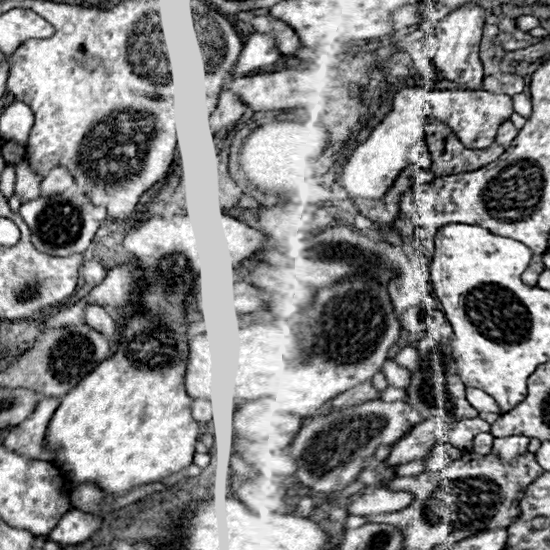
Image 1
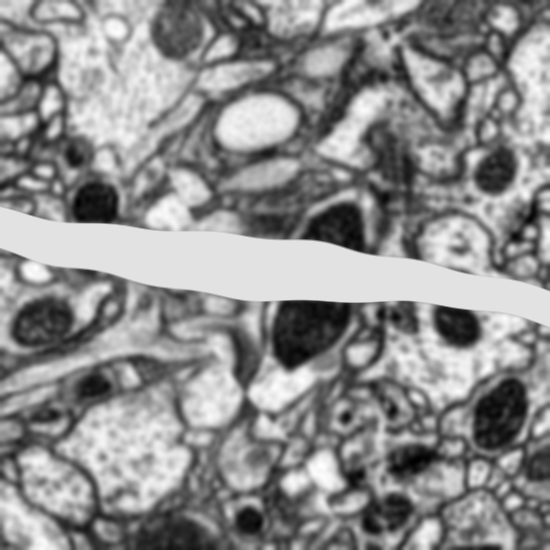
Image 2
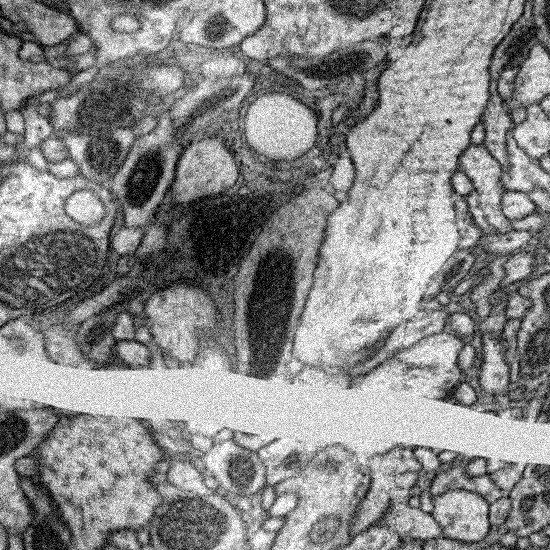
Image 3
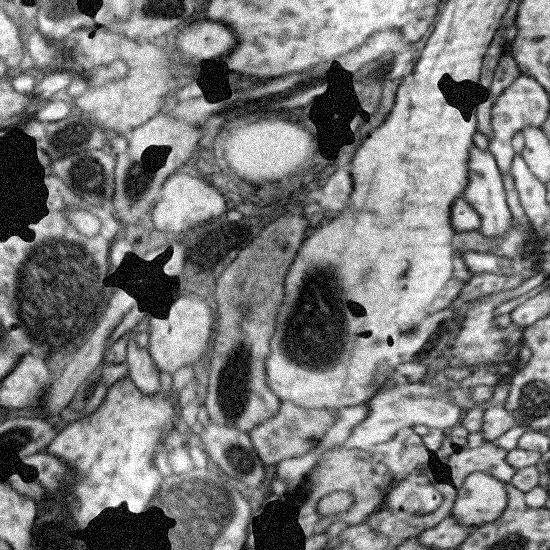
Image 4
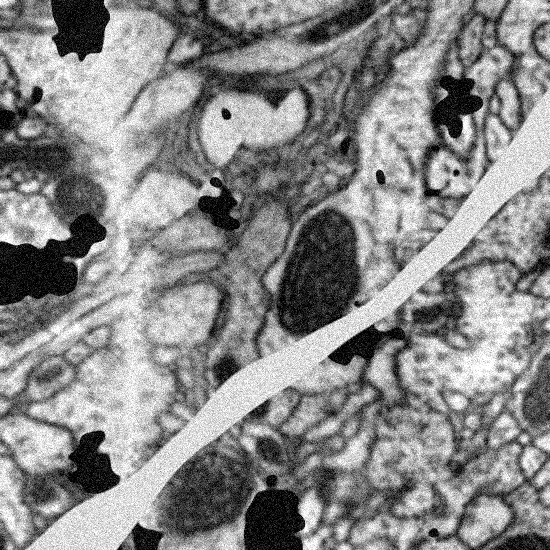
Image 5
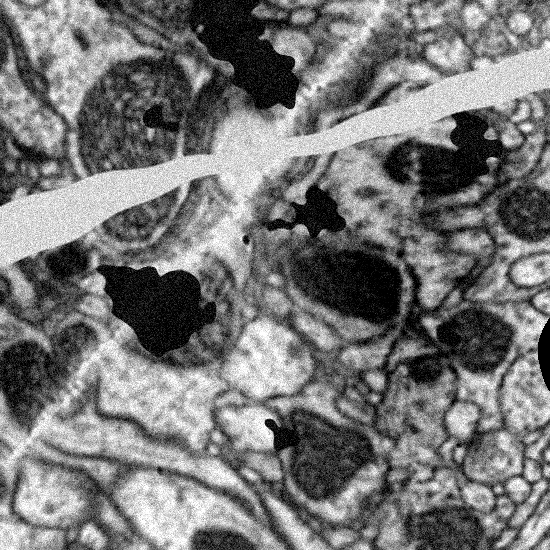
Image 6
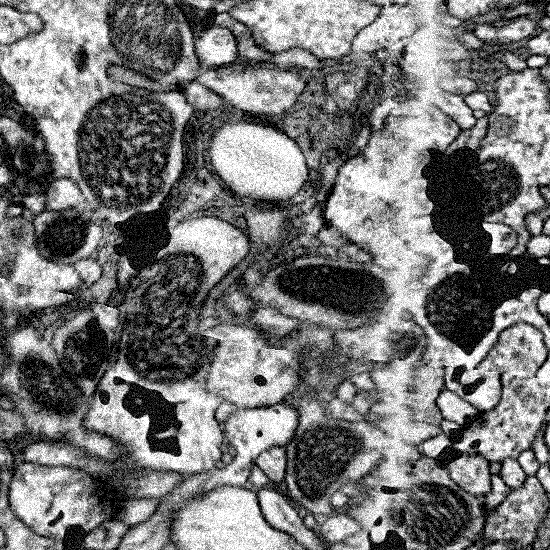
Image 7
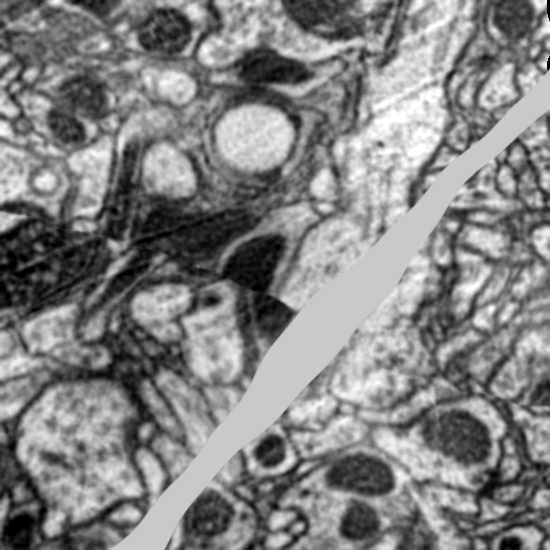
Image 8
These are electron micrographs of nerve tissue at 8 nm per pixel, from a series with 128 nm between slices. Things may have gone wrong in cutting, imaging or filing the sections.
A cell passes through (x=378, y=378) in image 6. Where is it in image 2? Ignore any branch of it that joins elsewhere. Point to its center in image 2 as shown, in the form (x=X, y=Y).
(x=358, y=353)

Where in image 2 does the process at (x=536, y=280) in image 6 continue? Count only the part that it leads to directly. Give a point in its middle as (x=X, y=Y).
(x=463, y=333)

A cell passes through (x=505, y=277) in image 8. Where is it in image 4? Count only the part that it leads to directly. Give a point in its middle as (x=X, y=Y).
(x=483, y=286)

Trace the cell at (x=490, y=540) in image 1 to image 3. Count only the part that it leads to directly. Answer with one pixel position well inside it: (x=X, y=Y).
(x=464, y=516)

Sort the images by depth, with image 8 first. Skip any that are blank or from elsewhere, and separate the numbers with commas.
8, 3, 4, 5, 2, 1, 7, 6

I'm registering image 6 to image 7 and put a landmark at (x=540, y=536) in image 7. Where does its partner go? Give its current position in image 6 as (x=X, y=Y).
(x=543, y=546)

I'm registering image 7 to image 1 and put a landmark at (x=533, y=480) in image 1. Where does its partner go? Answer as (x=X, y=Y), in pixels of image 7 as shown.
(x=491, y=496)

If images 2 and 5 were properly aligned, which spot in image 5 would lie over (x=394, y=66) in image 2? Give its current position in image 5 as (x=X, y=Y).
(x=399, y=52)

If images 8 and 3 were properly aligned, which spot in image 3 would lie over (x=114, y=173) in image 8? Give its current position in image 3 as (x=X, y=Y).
(x=154, y=177)

